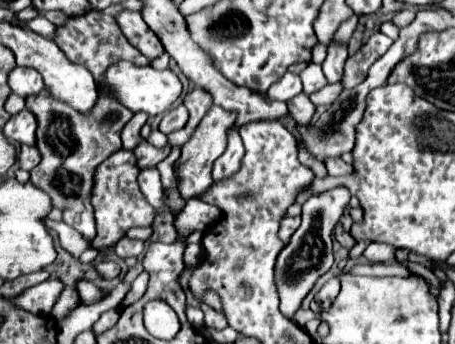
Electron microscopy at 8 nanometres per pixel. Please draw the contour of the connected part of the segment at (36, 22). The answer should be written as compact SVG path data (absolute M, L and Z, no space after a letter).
M36 16L34 20L26 22L26 26L28 26L30 30L34 30L36 34L42 34L42 36L46 36L46 38L52 38L52 32L56 30L56 26L54 26L52 22L48 22L44 16Z

